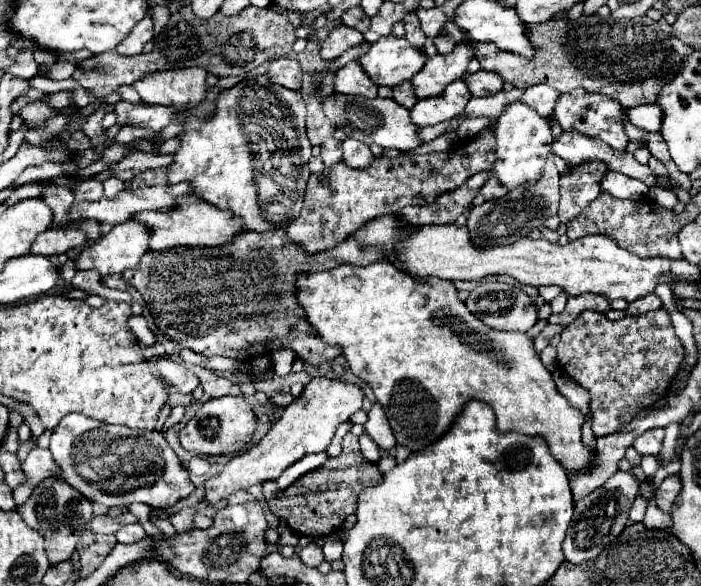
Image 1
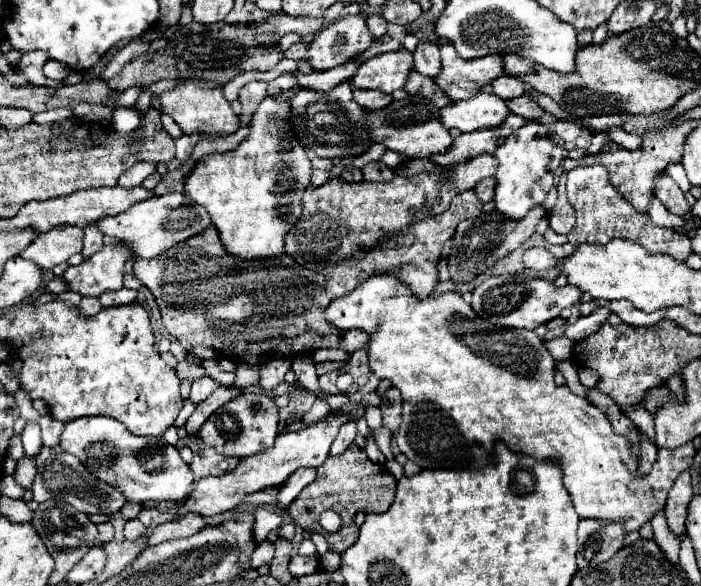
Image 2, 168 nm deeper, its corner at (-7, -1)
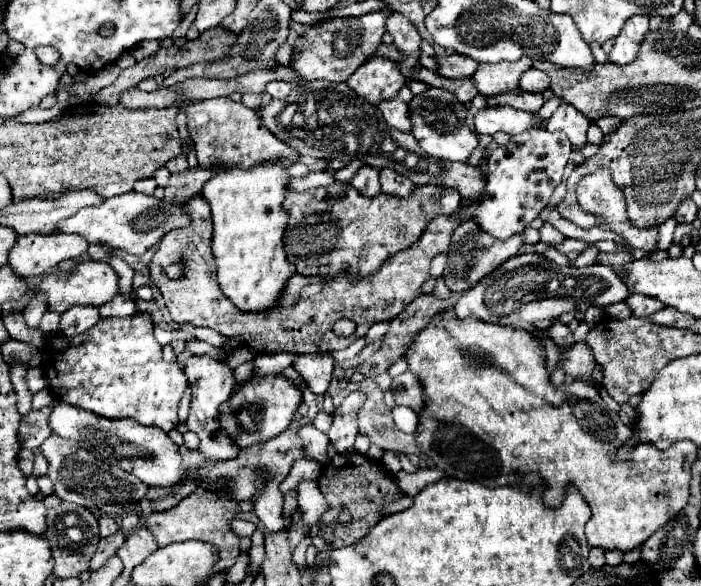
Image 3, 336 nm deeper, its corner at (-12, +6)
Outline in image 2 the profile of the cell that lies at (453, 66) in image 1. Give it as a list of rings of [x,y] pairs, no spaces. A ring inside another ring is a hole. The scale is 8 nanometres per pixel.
[[[449,43],[441,45],[441,61],[443,67],[435,77],[435,83],[453,101],[475,97],[483,85],[489,85],[493,79],[503,75],[501,55],[485,55],[465,61]]]

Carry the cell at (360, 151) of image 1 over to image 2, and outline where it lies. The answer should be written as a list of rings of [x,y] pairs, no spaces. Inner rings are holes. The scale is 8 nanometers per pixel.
[[[369,163],[369,165],[363,167],[365,181],[373,181],[373,183],[377,183],[377,181],[391,181],[393,175],[395,175],[393,169],[383,165],[383,163]]]

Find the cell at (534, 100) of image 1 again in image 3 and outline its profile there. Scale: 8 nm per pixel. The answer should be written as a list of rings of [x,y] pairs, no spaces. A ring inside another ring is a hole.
[[[510,90],[510,92],[502,92],[488,98],[488,106],[512,106],[532,114],[536,114],[542,108],[542,104],[544,104],[542,94],[532,94],[522,90]]]

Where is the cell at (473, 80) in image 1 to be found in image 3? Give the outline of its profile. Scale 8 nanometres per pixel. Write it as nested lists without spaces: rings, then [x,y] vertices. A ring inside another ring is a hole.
[[[530,68],[520,76],[518,84],[520,84],[520,90],[526,90],[526,92],[544,92],[550,86],[550,78],[546,72]]]

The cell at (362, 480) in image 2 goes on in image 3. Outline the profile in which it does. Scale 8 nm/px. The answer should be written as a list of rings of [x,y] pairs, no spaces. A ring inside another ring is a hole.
[[[358,458],[358,464],[350,462],[346,466],[340,466],[340,464],[336,464],[336,462],[330,460],[322,468],[322,474],[318,478],[318,488],[320,488],[320,492],[330,502],[330,510],[324,512],[320,520],[326,526],[330,526],[332,532],[334,532],[334,540],[330,542],[334,548],[342,548],[342,546],[358,542],[368,532],[368,528],[372,528],[372,524],[376,524],[376,520],[380,520],[380,516],[382,516],[382,504],[390,502],[390,500],[396,500],[396,498],[402,496],[402,492],[396,486],[394,476],[386,470],[386,466],[380,460],[372,462],[368,458]],[[338,506],[346,506],[350,510],[352,522],[348,526],[336,524],[334,516],[338,516]]]

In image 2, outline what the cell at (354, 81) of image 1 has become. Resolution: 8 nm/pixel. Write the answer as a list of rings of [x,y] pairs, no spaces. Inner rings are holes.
[[[355,89],[353,97],[367,111],[379,111],[379,109],[387,107],[393,101],[391,95],[383,95],[381,91],[361,91],[361,89]]]

